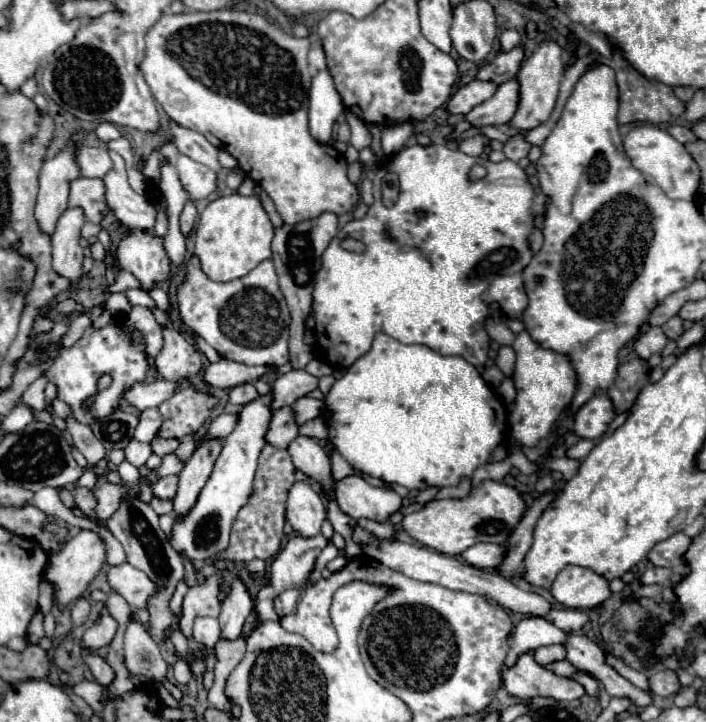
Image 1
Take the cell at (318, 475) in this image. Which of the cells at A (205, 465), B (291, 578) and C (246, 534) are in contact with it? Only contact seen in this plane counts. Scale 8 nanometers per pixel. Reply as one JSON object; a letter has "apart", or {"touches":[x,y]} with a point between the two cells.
{"A":"apart","B":"apart","C":{"touches":[297,467]}}

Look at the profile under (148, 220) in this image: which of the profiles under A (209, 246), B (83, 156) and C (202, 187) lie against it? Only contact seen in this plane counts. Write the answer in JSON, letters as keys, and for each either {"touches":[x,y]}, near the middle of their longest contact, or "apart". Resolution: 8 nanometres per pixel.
{"A":"apart","B":{"touches":[111,163]},"C":"apart"}

